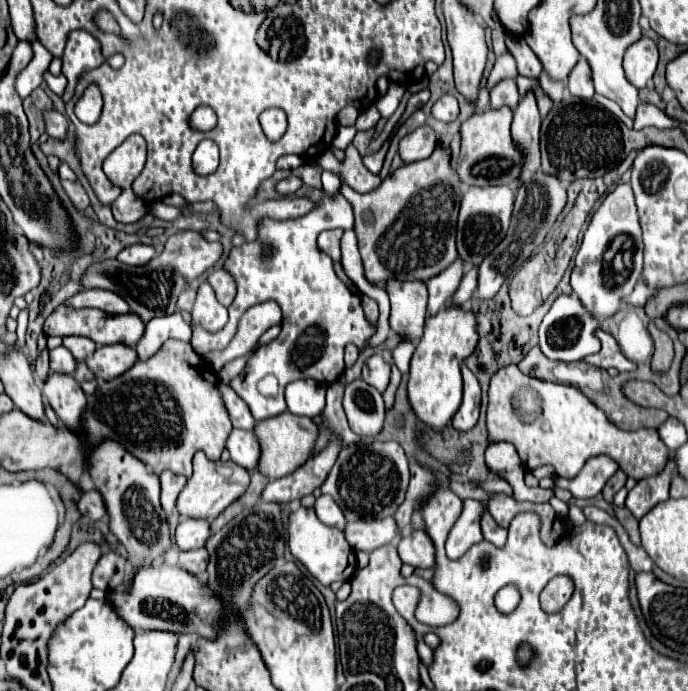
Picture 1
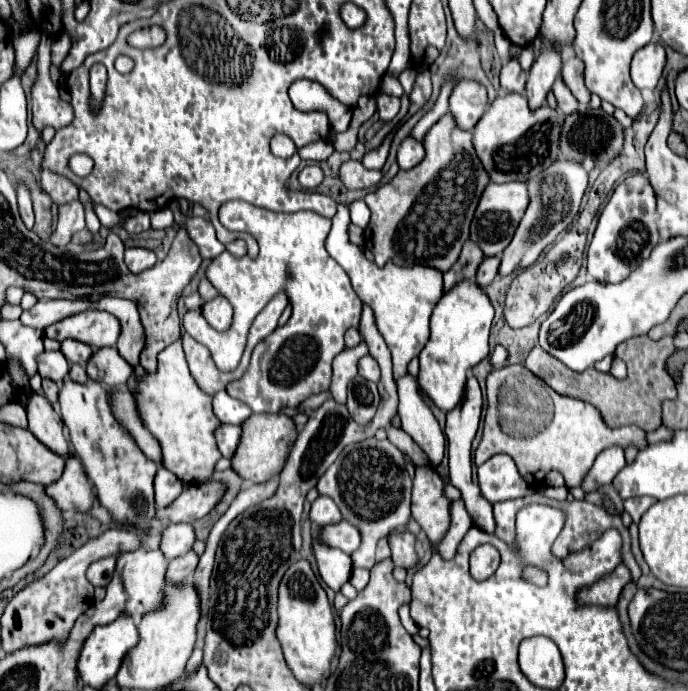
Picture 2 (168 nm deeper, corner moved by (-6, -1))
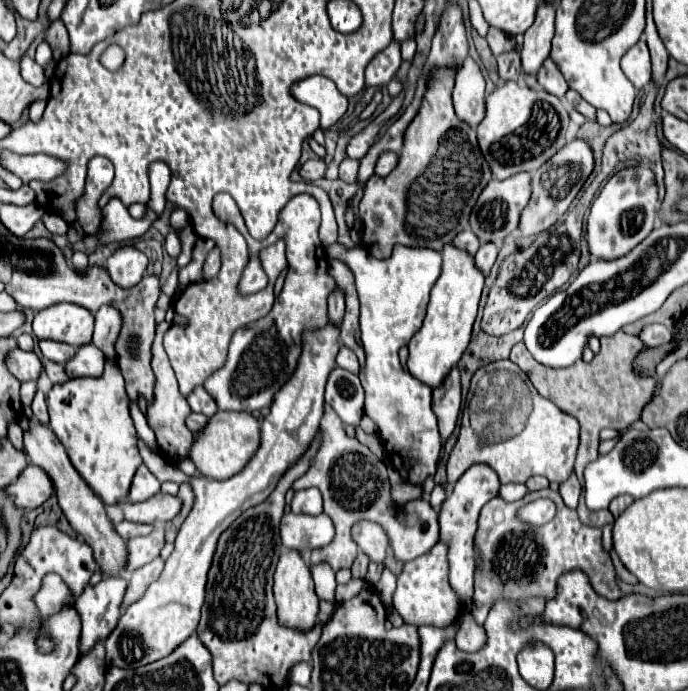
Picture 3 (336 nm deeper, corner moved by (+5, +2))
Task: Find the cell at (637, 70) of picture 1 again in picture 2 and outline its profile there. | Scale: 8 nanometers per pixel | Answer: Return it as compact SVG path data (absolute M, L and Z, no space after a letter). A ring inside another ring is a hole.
M648 44L640 48L632 58L632 82L636 84L636 88L654 90L662 76L664 64L666 64L666 52L662 46Z

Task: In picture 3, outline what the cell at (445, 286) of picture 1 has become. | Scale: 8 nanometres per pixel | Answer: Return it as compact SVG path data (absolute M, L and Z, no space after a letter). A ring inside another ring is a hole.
M461 231L455 239L453 239L453 245L457 249L465 249L469 255L475 255L477 249L479 249L479 239L471 233L471 231Z

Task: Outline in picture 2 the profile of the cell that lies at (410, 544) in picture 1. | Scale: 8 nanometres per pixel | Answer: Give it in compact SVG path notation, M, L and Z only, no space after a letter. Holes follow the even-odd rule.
M390 532L388 534L388 546L390 546L390 552L392 552L392 562L396 566L402 566L402 568L410 568L410 566L416 566L418 562L418 556L414 552L414 534L410 532Z

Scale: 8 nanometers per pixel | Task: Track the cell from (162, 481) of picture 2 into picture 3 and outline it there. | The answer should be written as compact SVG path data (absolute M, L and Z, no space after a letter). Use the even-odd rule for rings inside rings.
M141 465L133 477L133 485L131 485L131 491L129 491L129 501L137 503L137 501L147 501L149 497L157 495L161 491L161 483L157 477L153 477L153 473Z

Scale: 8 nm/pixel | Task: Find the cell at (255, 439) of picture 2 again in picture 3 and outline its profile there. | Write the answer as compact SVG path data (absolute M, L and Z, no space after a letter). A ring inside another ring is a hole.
M217 411L209 419L205 431L195 437L189 457L193 459L201 475L211 479L229 479L245 469L249 457L253 457L253 453L257 451L257 445L261 445L259 419L245 411Z

